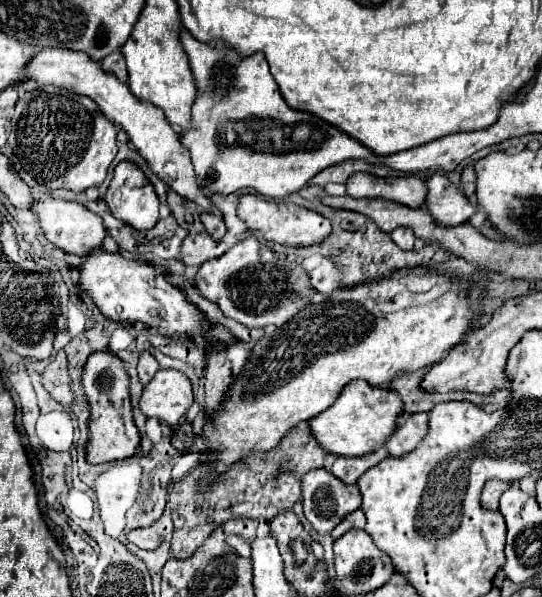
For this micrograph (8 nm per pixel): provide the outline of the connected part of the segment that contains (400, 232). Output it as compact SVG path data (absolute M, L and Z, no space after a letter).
M397 228L391 232L391 240L401 248L401 250L413 250L415 246L415 236L409 228Z

